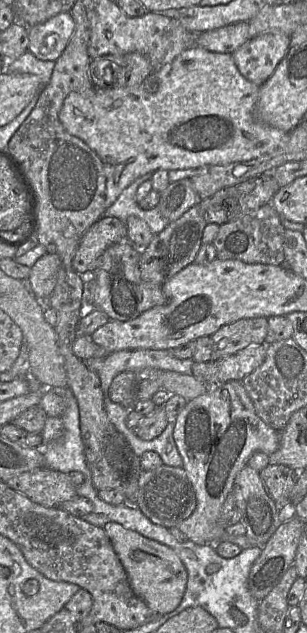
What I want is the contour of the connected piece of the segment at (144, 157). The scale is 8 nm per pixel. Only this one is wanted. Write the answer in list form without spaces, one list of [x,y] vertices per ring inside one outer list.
[[[193,45],[181,52],[171,63],[153,72],[143,83],[123,88],[94,88],[85,92],[71,92],[64,100],[59,113],[59,120],[65,130],[83,140],[101,159],[106,176],[106,207],[110,207],[122,193],[137,178],[157,170],[178,170],[199,168],[208,165],[228,165],[235,162],[245,162],[274,151],[286,142],[288,133],[263,123],[255,117],[255,107],[259,98],[260,87],[248,81],[238,70],[232,54],[208,51],[198,45]]]

